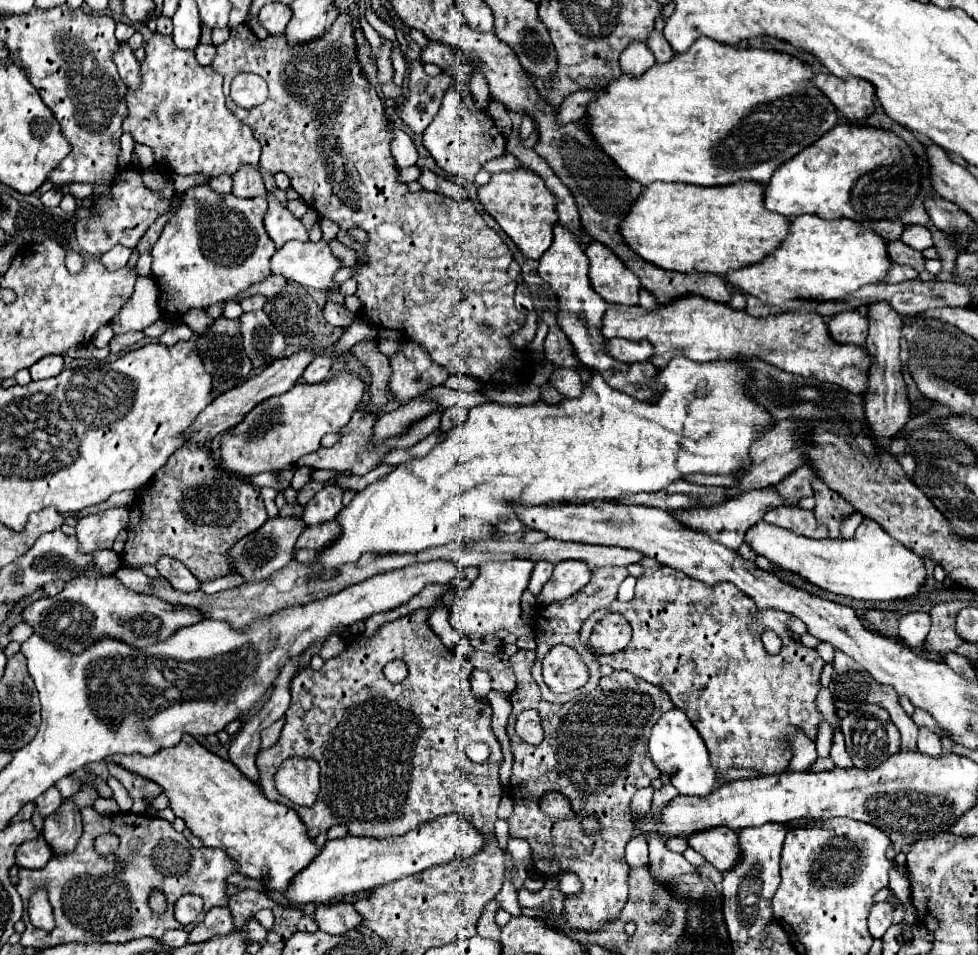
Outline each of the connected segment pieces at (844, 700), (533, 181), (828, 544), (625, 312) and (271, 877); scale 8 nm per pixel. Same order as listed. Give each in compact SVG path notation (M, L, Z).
M836 651L834 653L834 661L832 661L832 667L834 667L834 673L832 673L832 681L828 685L828 689L832 691L832 699L834 699L834 705L838 709L844 709L844 711L854 711L858 703L874 703L878 707L884 707L892 719L892 723L900 729L902 733L902 749L906 751L914 751L916 749L916 739L918 739L918 725L904 713L904 709L900 707L898 703L898 695L892 687L888 685L882 685L878 683L872 675L868 675L868 671L864 671L854 659L850 659L848 655L844 655L842 651Z
M524 167L510 173L496 173L486 185L478 187L478 199L484 209L498 221L504 233L518 245L524 257L540 259L540 255L544 255L552 243L552 227L558 221L558 213L556 197L548 191L536 173Z
M864 519L856 529L854 537L844 539L808 539L800 537L792 531L784 531L782 527L772 527L760 521L746 535L746 543L768 561L802 575L812 585L864 601L892 601L912 597L926 581L924 559L904 547L900 541L892 539L878 523L872 519Z
M688 295L688 299L676 299L676 303L656 307L650 313L638 305L610 305L604 317L602 333L608 339L648 339L654 345L656 353L676 351L696 363L732 359L734 355L758 357L760 361L766 361L786 373L816 377L856 395L864 395L868 391L872 357L868 355L866 347L836 343L828 331L826 321L806 309L782 315L752 317L746 311L734 311L730 305L712 303L700 295Z
M184 737L182 743L178 743L172 749L158 751L154 757L114 755L114 757L106 759L106 763L108 761L118 761L118 763L122 763L122 767L130 769L132 773L138 773L142 777L156 781L168 795L172 811L184 819L186 827L192 831L192 835L196 835L204 843L204 847L214 847L214 849L226 851L226 855L240 867L238 869L240 875L260 881L264 885L264 889L268 889L268 891L284 893L290 887L292 879L304 867L308 867L310 861L322 851L322 847L318 847L316 841L308 835L308 829L304 827L302 819L298 817L298 813L294 809L266 799L266 795L262 793L258 783L246 779L240 773L240 769L234 767L232 761L224 761L218 755L204 749L202 745L198 745L198 741L194 737Z

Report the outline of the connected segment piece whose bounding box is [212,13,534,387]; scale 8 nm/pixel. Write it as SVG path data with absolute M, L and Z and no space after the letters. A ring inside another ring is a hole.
M340 13L324 35L298 45L290 45L284 33L258 39L246 23L240 23L230 29L230 39L216 45L212 69L224 77L228 109L254 129L262 147L260 167L270 175L286 173L306 205L340 225L338 239L354 247L358 255L368 255L370 261L354 275L358 281L356 295L362 301L366 321L416 339L428 349L432 361L452 371L452 375L468 375L482 383L508 387L528 381L534 361L510 345L510 335L526 321L526 315L514 307L516 281L506 273L514 259L512 251L480 217L472 201L458 203L428 191L412 193L406 183L398 181L398 167L390 153L394 125L386 119L384 105L358 63L350 13ZM242 71L258 73L268 83L268 99L262 105L242 109L232 101L230 83ZM354 227L368 231L366 247L348 235Z

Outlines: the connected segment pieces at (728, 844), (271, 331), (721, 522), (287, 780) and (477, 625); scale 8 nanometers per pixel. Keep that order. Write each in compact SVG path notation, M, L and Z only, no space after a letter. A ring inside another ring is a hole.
M716 827L716 831L702 831L700 835L692 835L688 845L722 873L732 871L740 861L738 833L728 831L726 827Z
M252 311L240 315L240 335L246 355L254 369L272 363L286 347L284 335L280 335L264 311Z
M772 487L760 489L760 491L750 491L744 495L738 495L734 499L728 499L724 503L712 505L712 507L698 507L698 509L680 509L676 511L676 519L680 519L680 523L688 523L694 531L704 531L708 535L712 535L712 539L724 543L726 547L732 547L734 551L744 543L744 535L750 527L754 527L764 513L776 509L780 505L780 499L776 499L776 491L772 491Z
M290 757L282 763L282 769L278 769L276 779L276 789L292 803L306 807L312 807L316 803L316 797L320 793L320 765L316 759Z
M514 559L502 563L480 563L478 577L468 589L458 590L454 602L449 608L449 623L460 633L468 635L470 631L498 633L498 631L526 631L520 625L520 597L528 587L534 563L528 559Z

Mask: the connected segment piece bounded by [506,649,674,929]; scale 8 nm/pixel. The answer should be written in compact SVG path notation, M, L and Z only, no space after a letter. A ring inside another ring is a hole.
M522 649L510 657L512 669L516 673L516 689L508 697L512 703L512 713L510 713L508 727L506 727L506 733L508 733L510 743L512 743L512 753L514 753L514 767L512 767L512 775L510 775L510 787L514 791L514 815L508 819L510 835L522 837L530 843L534 867L540 871L538 875L554 877L554 875L560 875L566 871L574 871L580 877L584 889L578 895L566 896L564 919L570 925L582 927L582 929L602 927L608 919L614 919L620 913L620 909L624 907L624 903L628 899L628 869L630 867L624 859L624 847L632 839L632 835L636 835L636 831L632 831L632 823L628 823L628 819L632 817L630 801L640 787L648 787L652 783L652 779L660 777L660 771L656 771L656 765L652 763L652 759L648 755L648 737L650 737L652 725L666 711L670 711L674 707L674 703L668 699L668 695L664 691L660 691L660 687L654 687L644 679L636 679L628 671L614 671L612 675L602 677L600 685L590 695L576 697L564 705L554 705L554 703L548 703L540 697L540 689L530 675L530 669L534 665L534 657L536 657L534 651L522 651ZM524 709L536 709L542 717L544 741L540 745L528 745L514 731L516 717ZM542 779L546 779L546 783L548 783L548 779L558 781L560 783L558 789L566 789L568 799L578 799L578 797L598 799L596 791L600 791L602 811L596 813L596 815L600 815L600 823L604 825L600 835L586 837L584 831L580 831L580 815L582 817L594 815L592 811L574 811L578 815L578 819L568 819L566 823L554 823L548 815L544 815L540 811L540 805L538 805L540 803L538 793L534 797L530 797L530 787L540 783Z

